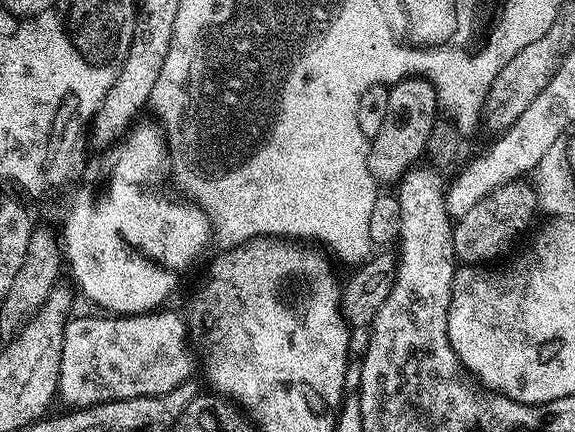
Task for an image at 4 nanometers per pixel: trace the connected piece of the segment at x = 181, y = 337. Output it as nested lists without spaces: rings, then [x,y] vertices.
[[[168,309],[136,315],[70,316],[57,375],[59,401],[70,410],[89,409],[105,401],[158,397],[190,380],[193,353],[185,342],[187,321]]]

